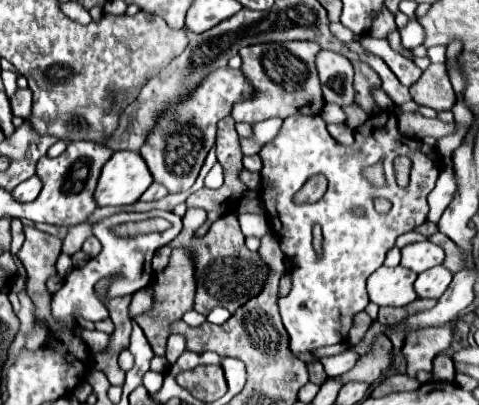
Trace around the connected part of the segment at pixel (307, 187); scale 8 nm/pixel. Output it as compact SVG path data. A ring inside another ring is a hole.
M323 175L311 177L295 195L296 203L316 202L320 200L327 190L328 182Z

